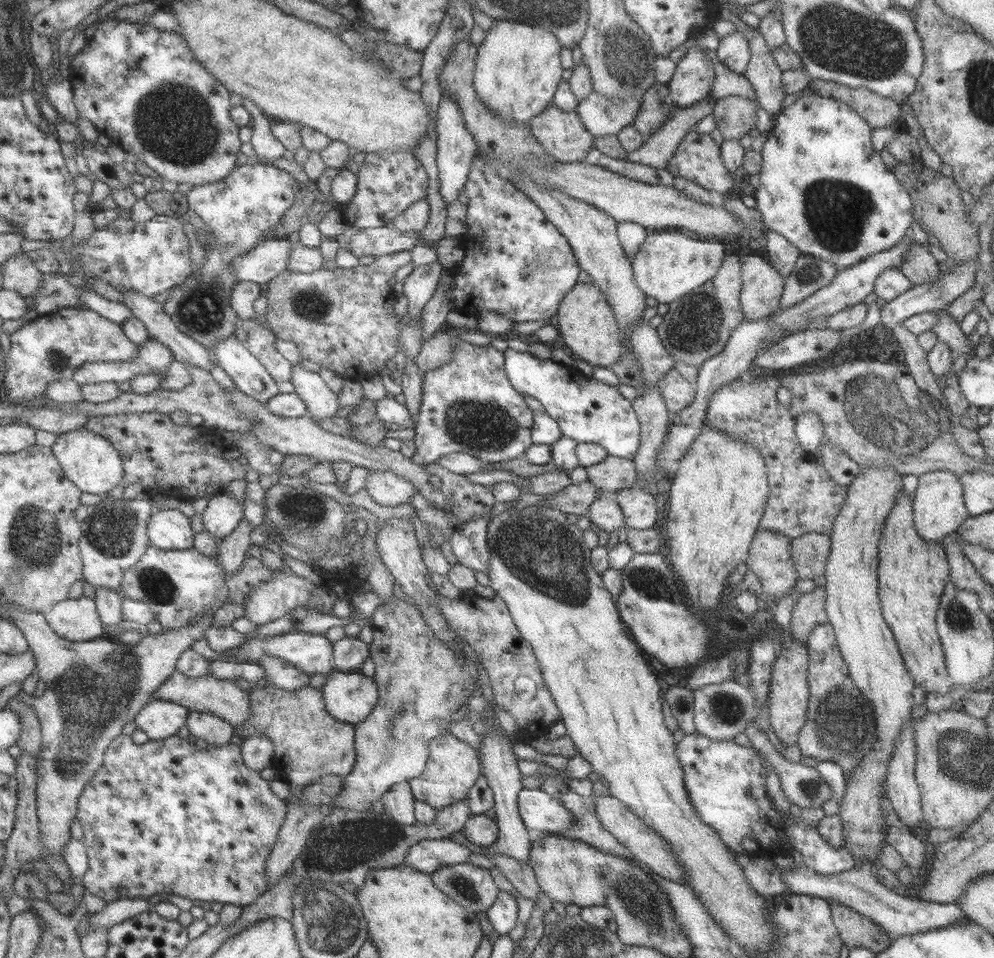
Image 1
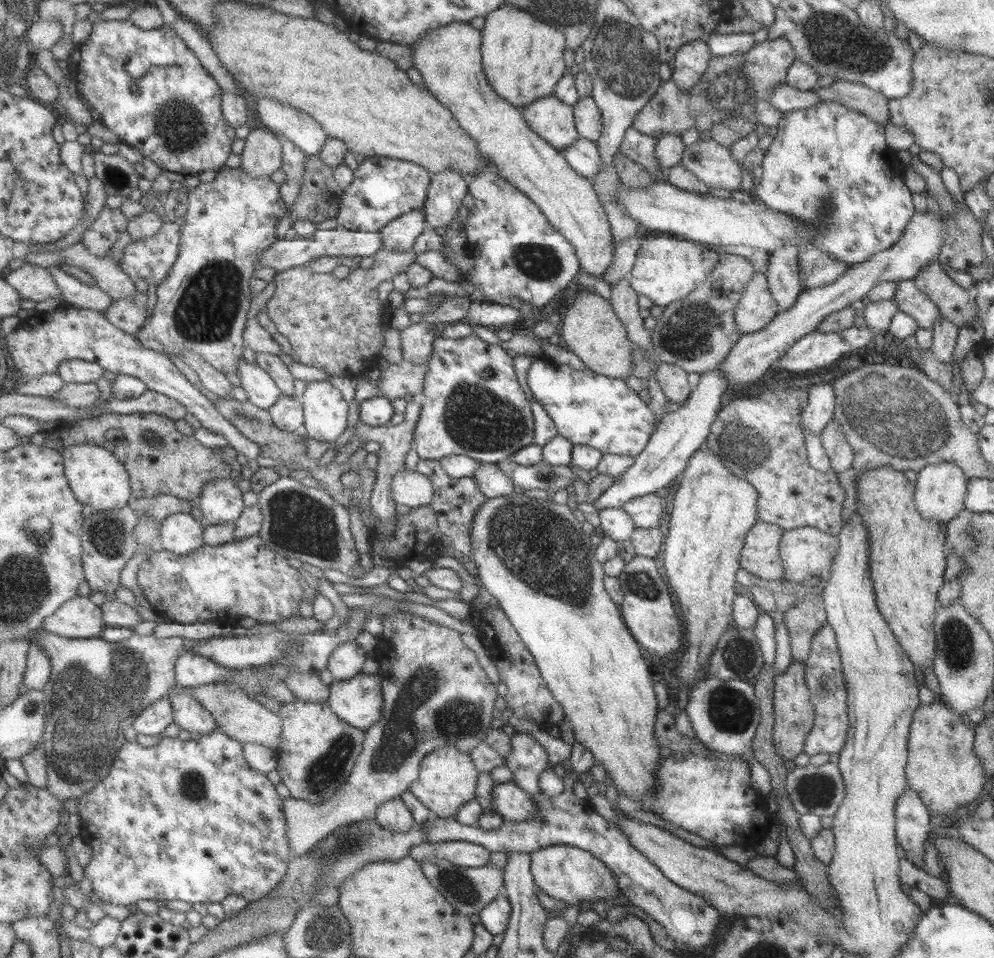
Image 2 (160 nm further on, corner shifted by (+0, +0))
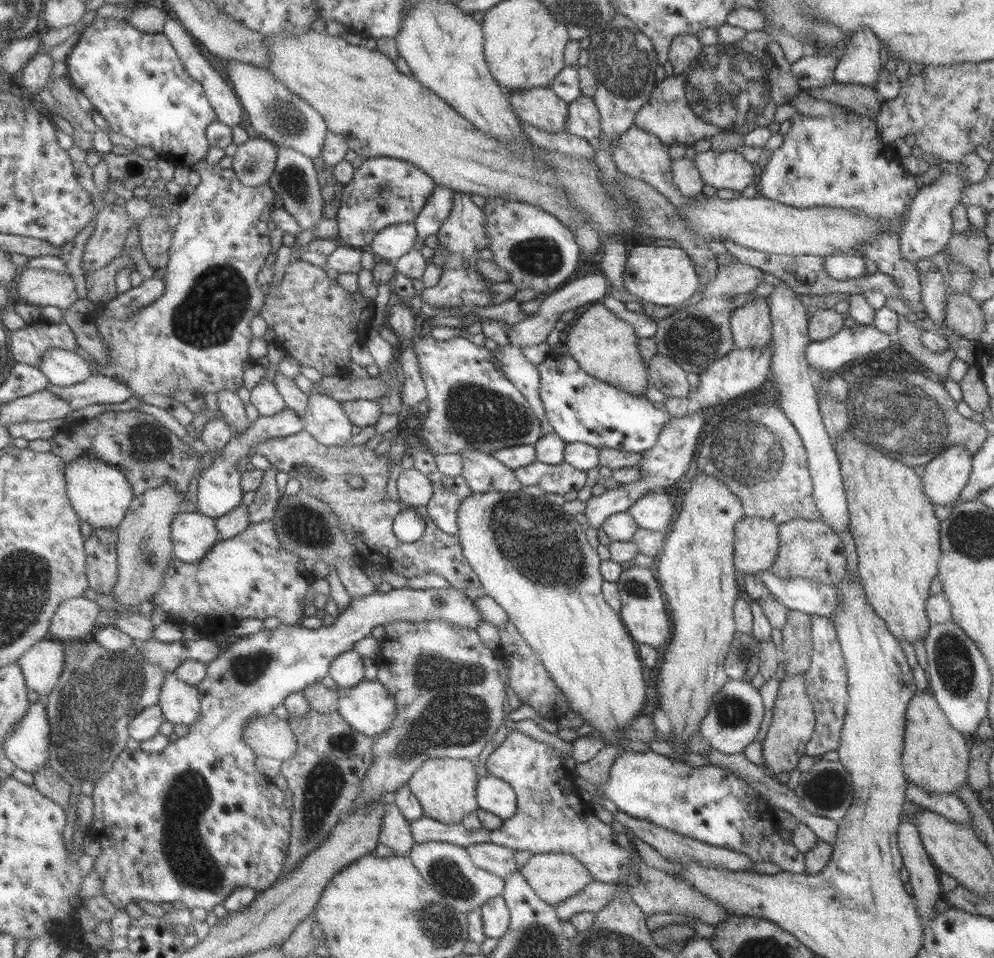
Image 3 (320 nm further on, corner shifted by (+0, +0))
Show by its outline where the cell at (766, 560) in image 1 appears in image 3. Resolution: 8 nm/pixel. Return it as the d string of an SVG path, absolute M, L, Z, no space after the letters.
M741 518L735 524L733 539L733 565L737 571L769 571L779 549L777 525L763 518Z

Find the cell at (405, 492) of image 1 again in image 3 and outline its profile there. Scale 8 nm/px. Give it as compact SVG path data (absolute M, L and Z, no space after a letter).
M401 469L397 480L399 498L410 508L423 510L434 495L434 481L426 473L411 469Z

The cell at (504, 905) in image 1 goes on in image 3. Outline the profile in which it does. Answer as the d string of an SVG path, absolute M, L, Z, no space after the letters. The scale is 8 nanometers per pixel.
M502 895L483 903L479 913L483 934L487 938L502 938L510 921L510 912Z

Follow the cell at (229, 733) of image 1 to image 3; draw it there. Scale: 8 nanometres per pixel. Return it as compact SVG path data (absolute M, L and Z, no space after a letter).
M175 672L166 677L158 704L166 720L173 724L191 726L202 716L202 693Z

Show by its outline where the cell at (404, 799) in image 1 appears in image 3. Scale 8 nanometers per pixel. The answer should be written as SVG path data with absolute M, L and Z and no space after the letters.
M391 802L386 806L386 818L382 826L380 843L394 850L397 856L409 857L416 845L410 820L401 812L397 804Z

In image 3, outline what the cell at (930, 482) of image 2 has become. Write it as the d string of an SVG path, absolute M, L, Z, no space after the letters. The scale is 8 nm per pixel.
M951 445L935 455L921 476L931 504L953 506L972 469L972 454L963 445Z

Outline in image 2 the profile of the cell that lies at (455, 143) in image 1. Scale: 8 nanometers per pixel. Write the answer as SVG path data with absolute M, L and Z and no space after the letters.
M455 170L434 175L426 206L423 208L430 228L447 228L458 215L461 199L469 192L467 182Z

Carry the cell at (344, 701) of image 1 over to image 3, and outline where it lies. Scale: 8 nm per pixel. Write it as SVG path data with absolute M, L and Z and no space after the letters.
M365 679L353 688L340 688L339 692L339 712L357 732L377 738L394 726L398 702L378 679Z

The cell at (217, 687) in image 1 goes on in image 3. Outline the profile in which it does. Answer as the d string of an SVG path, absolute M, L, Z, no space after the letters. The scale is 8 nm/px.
M274 712L254 718L244 730L244 737L261 756L285 761L298 754L298 736L289 720L279 718Z

